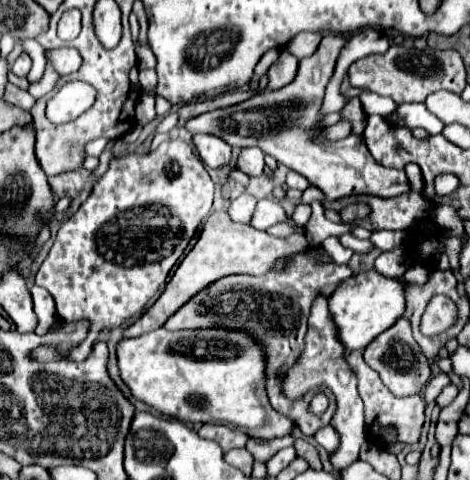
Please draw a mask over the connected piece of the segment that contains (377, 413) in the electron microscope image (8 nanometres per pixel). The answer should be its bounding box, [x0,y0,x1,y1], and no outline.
[345,352,449,444]

